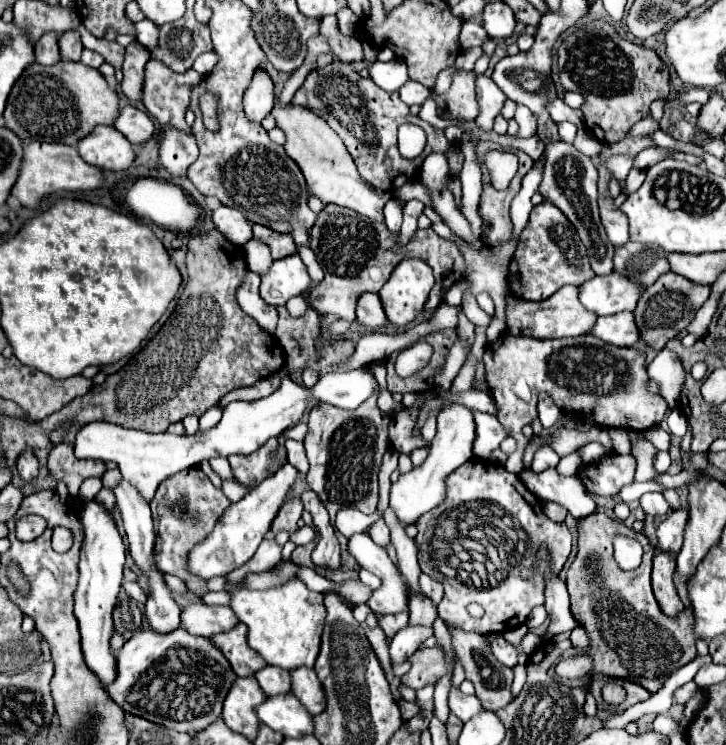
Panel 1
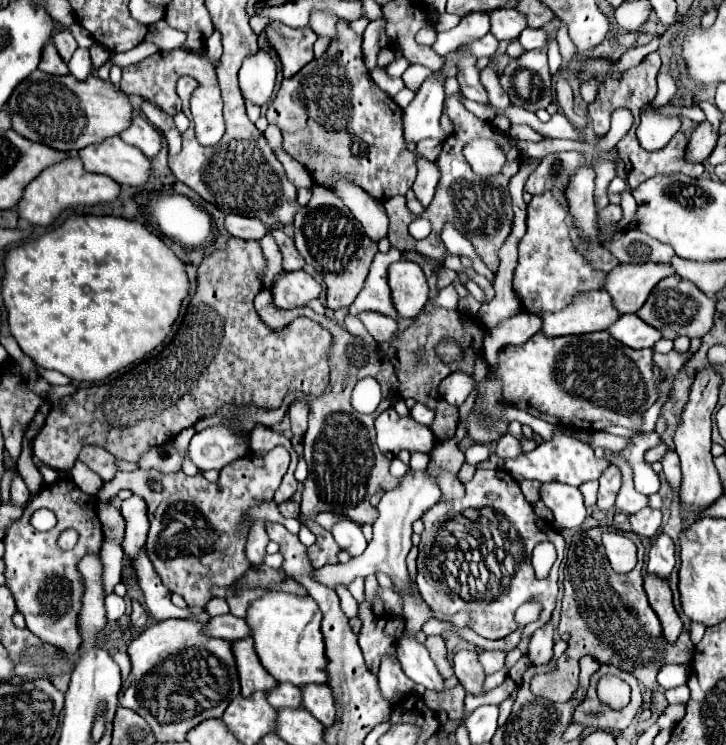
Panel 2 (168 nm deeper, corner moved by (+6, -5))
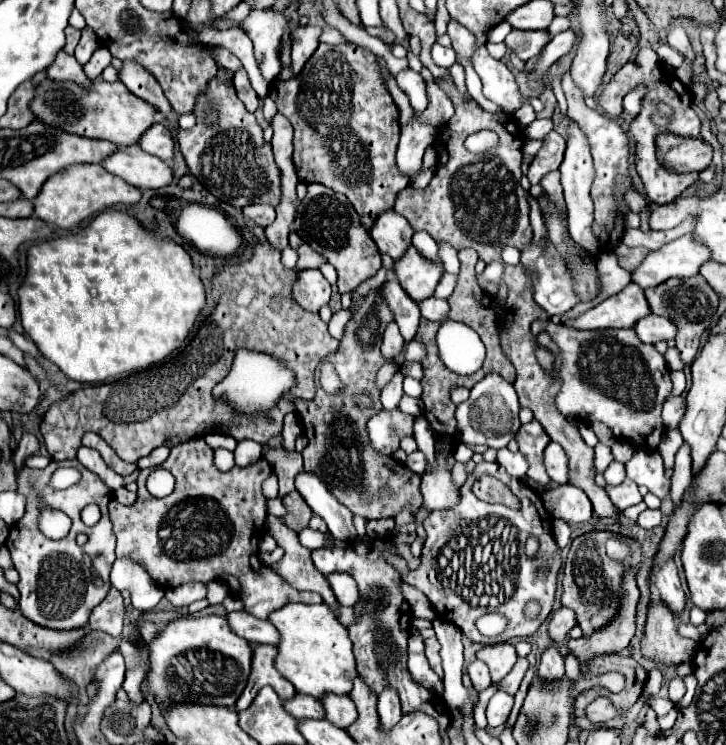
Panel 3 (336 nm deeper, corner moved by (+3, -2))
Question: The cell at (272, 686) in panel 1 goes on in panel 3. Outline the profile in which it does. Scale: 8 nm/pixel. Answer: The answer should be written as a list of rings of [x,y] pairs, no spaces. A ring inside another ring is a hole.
[[[295,694],[291,700],[285,700],[283,708],[295,716],[297,720],[301,718],[323,718],[325,710],[317,698],[311,698],[307,694]]]

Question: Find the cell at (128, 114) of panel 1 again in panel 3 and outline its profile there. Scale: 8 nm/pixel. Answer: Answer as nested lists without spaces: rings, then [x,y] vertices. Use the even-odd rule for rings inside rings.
[[[153,124],[139,138],[139,146],[145,152],[149,152],[149,154],[153,154],[165,162],[169,162],[173,158],[173,138],[171,138],[171,132],[163,124]]]

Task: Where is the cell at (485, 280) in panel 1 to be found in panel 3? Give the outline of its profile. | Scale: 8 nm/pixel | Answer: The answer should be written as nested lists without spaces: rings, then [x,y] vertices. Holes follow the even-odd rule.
[[[491,372],[471,388],[471,396],[465,402],[461,402],[455,410],[459,440],[469,446],[483,444],[497,450],[505,448],[521,426],[517,412],[519,412],[519,400],[513,384],[507,382],[501,374]]]

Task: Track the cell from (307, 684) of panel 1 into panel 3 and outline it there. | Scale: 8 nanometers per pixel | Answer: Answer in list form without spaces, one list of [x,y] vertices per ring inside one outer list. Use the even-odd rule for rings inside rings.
[[[329,692],[321,698],[321,704],[325,708],[325,718],[339,728],[347,728],[357,718],[355,704],[351,702],[349,696],[339,696]]]

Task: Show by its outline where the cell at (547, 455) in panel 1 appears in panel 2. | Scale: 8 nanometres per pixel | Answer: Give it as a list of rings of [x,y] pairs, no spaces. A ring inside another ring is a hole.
[[[562,433],[554,435],[552,441],[544,441],[540,447],[536,447],[530,453],[523,453],[514,459],[504,461],[504,469],[514,479],[522,477],[522,479],[536,479],[542,483],[560,481],[560,483],[574,485],[574,487],[580,487],[582,483],[586,483],[590,479],[598,479],[604,473],[604,469],[608,469],[608,467],[610,467],[610,461],[596,457],[594,451],[590,449],[590,445],[586,445],[574,437],[562,435]]]

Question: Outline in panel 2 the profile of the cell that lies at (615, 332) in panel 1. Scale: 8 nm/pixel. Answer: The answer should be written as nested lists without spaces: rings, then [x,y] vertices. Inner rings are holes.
[[[636,313],[622,315],[614,325],[608,327],[608,333],[632,349],[654,347],[654,343],[658,339],[662,339],[662,333],[658,329],[654,329],[652,325],[640,321],[640,317]]]

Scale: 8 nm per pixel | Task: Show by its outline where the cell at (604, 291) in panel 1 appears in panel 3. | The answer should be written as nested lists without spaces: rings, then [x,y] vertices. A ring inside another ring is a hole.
[[[685,234],[659,250],[653,250],[631,272],[631,282],[641,290],[659,286],[667,278],[687,278],[699,272],[699,266],[707,262],[707,252],[691,242],[691,234]]]

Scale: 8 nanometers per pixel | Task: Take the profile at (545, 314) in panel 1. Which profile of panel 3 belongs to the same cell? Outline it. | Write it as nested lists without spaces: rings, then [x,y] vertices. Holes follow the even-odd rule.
[[[627,284],[621,292],[605,298],[597,306],[589,308],[573,320],[565,320],[563,326],[575,330],[595,330],[595,328],[631,328],[639,318],[649,314],[649,306],[643,290],[639,286]]]

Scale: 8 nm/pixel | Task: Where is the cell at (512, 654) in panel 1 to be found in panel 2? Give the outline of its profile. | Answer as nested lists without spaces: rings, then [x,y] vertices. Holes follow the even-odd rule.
[[[480,651],[478,653],[478,661],[482,663],[486,675],[500,671],[504,667],[504,657],[506,657],[506,653],[502,653],[502,651]]]

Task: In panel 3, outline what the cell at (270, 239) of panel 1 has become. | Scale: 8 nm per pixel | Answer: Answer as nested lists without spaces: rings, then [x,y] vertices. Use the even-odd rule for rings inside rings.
[[[295,232],[289,234],[289,244],[293,250],[297,250],[299,254],[299,262],[297,262],[297,270],[305,270],[305,268],[319,268],[325,260],[321,254],[315,254],[315,250],[311,250],[311,246],[307,246]]]

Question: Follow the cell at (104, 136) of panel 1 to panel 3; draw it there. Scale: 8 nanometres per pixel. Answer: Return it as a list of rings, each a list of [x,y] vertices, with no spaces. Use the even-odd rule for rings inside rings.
[[[137,144],[115,150],[101,162],[101,166],[135,188],[163,188],[173,178],[171,168],[163,160],[147,154]]]

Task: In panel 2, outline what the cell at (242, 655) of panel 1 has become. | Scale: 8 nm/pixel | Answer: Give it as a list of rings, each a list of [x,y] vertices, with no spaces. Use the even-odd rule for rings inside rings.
[[[252,637],[234,641],[232,649],[238,665],[242,697],[250,697],[254,691],[270,691],[278,685],[276,679],[260,665],[260,659],[256,657],[256,651],[254,651]]]

